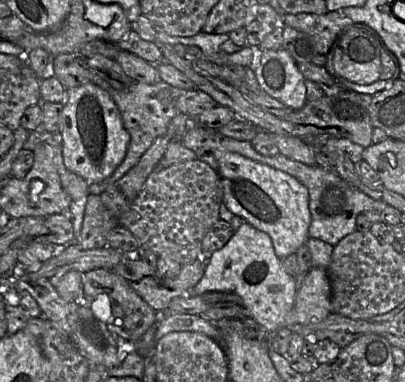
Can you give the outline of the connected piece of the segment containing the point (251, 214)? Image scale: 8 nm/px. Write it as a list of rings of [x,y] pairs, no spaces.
[[[225,152],[216,161],[223,203],[234,215],[267,233],[277,257],[283,259],[307,243],[311,213],[308,190],[302,183],[288,173],[238,153]]]

